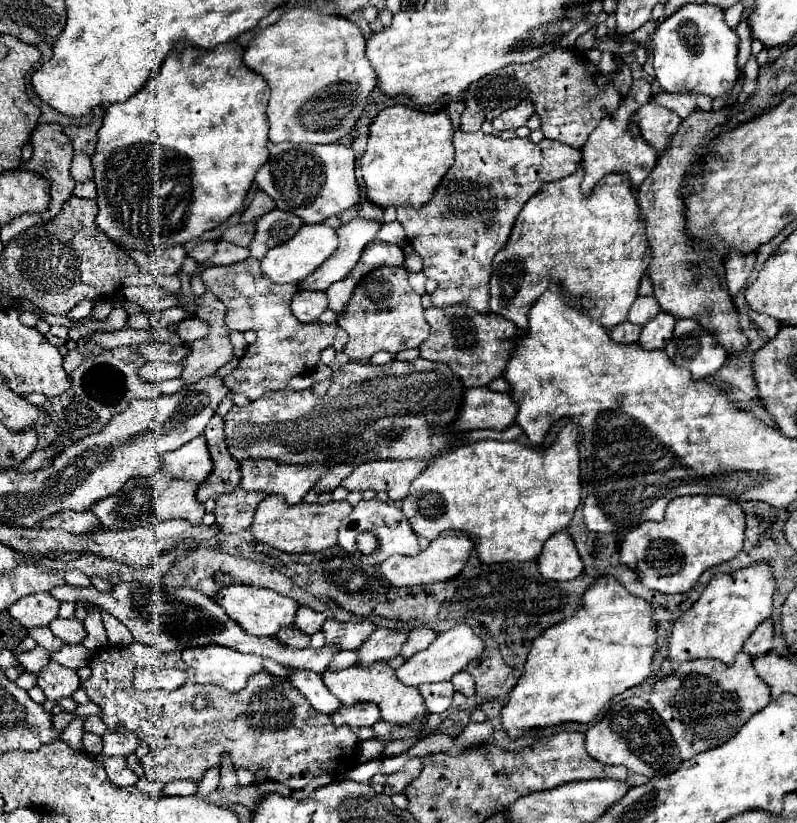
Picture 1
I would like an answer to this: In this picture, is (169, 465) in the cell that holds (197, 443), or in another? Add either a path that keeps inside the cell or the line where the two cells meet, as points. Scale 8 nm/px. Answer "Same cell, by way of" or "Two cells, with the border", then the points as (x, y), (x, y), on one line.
Same cell, by way of (182, 458)

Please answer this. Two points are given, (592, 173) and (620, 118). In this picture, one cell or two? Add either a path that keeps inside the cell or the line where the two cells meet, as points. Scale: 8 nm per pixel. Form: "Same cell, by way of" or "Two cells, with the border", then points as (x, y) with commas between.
Same cell, by way of (596, 166), (606, 151), (614, 133)

